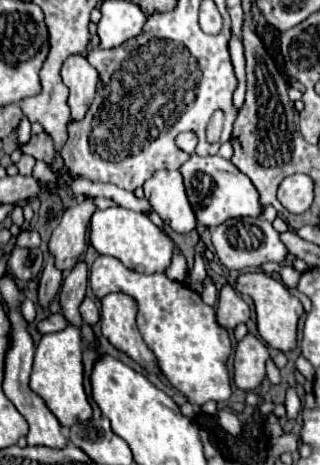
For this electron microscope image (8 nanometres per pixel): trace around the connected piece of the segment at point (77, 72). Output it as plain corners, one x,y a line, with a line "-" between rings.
71,55
61,67
61,77
63,83
69,87
71,119
83,119
95,97
99,81
97,69
87,61
85,55

